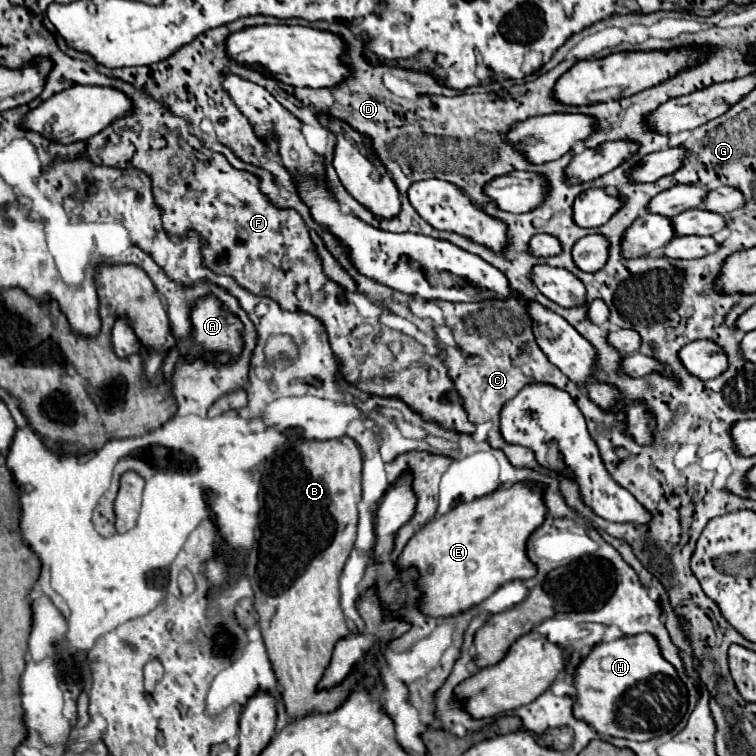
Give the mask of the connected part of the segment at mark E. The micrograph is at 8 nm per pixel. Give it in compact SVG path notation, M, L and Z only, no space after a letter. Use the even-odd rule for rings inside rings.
M516 482L512 488L498 488L472 502L460 502L450 512L432 518L406 544L400 564L418 566L420 588L424 590L422 612L428 616L462 614L510 580L528 580L538 574L528 558L526 544L548 514L544 490L536 492L528 482Z

